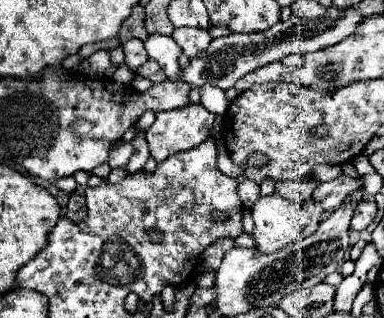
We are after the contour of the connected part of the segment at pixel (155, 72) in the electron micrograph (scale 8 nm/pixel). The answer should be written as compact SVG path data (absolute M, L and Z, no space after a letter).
M148 60L142 68L138 68L138 72L136 72L136 74L140 74L140 76L144 76L144 78L152 80L154 84L158 84L158 82L164 82L164 80L166 80L166 74L162 72L162 68L160 68L154 60Z

